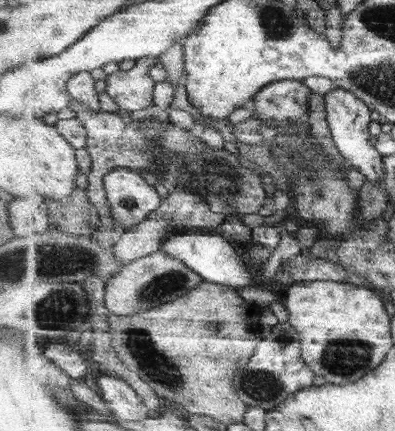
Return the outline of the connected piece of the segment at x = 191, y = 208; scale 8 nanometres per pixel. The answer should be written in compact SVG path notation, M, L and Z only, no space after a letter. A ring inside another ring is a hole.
M179 185L171 188L168 195L162 199L162 205L150 216L149 220L123 232L113 246L115 256L123 265L127 265L161 250L163 241L179 229L195 227L213 230L219 228L228 219L230 218L225 213L215 212L201 193L193 191L191 187Z

